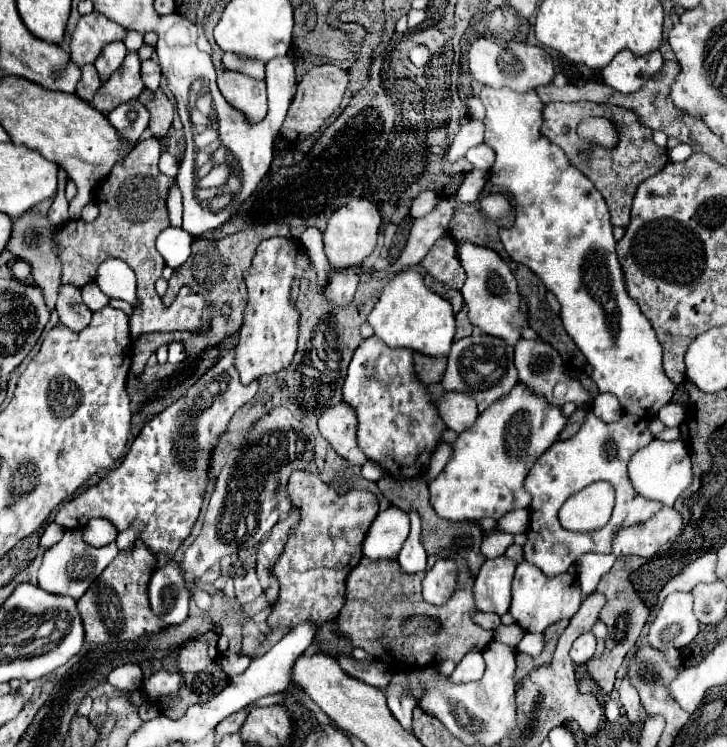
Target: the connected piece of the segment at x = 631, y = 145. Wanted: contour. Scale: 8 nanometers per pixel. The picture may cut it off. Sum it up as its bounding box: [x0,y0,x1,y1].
[540,101,670,227]

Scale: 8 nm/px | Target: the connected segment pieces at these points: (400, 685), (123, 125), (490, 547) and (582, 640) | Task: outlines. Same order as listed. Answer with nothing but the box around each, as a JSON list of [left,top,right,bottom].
[[386,673,417,731],[108,99,148,145],[484,531,512,559],[570,633,596,665]]

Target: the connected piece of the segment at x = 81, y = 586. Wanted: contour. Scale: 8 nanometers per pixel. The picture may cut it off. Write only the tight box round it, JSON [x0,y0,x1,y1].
[38,529,118,597]

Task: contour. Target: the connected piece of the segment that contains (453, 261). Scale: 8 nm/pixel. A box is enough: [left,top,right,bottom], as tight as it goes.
[420,235,466,289]

